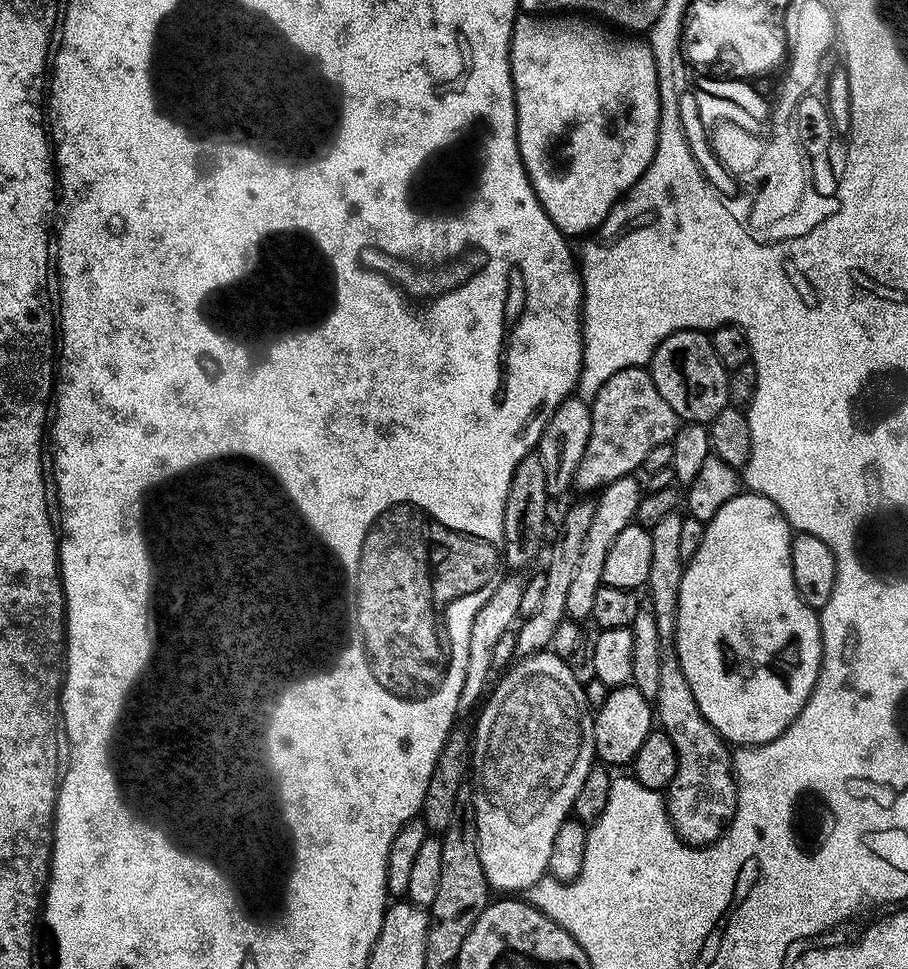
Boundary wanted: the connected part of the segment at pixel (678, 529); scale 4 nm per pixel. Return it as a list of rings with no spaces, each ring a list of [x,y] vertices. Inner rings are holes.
[[[679,511],[666,514],[662,522],[651,528],[650,538],[650,578],[646,585],[650,610],[658,622],[658,638],[660,639],[660,666],[658,694],[654,701],[654,716],[659,727],[668,735],[670,742],[674,742],[678,754],[678,770],[666,789],[666,803],[668,817],[672,829],[678,833],[685,844],[694,848],[705,848],[707,844],[714,844],[724,834],[725,828],[732,822],[732,815],[736,812],[736,777],[734,775],[734,752],[727,740],[723,740],[702,718],[698,710],[698,702],[694,702],[694,694],[686,682],[676,657],[676,615],[678,614],[678,594],[682,586],[686,561],[682,558],[682,522],[684,516]]]

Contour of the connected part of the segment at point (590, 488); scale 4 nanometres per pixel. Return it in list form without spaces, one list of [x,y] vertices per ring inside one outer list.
[[[644,366],[618,370],[618,374],[604,383],[590,403],[590,442],[586,444],[586,454],[582,454],[582,462],[578,462],[574,481],[575,491],[580,491],[580,494],[599,493],[610,482],[643,469],[646,454],[650,454],[654,446],[671,444],[682,423],[674,410],[666,406],[666,398],[658,394],[652,373]]]

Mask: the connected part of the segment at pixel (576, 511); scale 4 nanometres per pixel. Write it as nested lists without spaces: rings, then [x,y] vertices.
[[[580,498],[580,501],[565,514],[564,521],[560,524],[560,533],[552,544],[552,553],[548,556],[548,568],[543,569],[546,591],[542,594],[542,603],[536,613],[530,614],[530,618],[520,620],[515,629],[517,657],[533,656],[536,652],[545,651],[551,645],[559,624],[566,620],[566,597],[570,591],[570,581],[574,579],[574,574],[578,574],[578,561],[582,559],[582,546],[586,543],[586,534],[590,531],[595,509],[595,503],[591,499]]]

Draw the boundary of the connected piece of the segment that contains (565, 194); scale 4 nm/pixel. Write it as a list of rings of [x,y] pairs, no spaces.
[[[520,14],[517,15],[512,27],[512,45],[508,51],[508,60],[512,63],[512,85],[516,91],[516,143],[520,150],[520,161],[524,163],[524,168],[528,171],[528,181],[532,183],[532,189],[536,192],[536,197],[540,199],[546,214],[554,222],[554,226],[558,226],[569,238],[580,235],[583,237],[599,228],[600,223],[608,217],[610,210],[622,199],[624,193],[638,183],[642,174],[646,174],[658,146],[660,83],[651,43],[644,41],[643,44],[640,41],[643,39],[629,38],[627,35],[617,34],[615,31],[607,32],[607,30],[612,31],[603,23],[593,22],[576,14]]]

